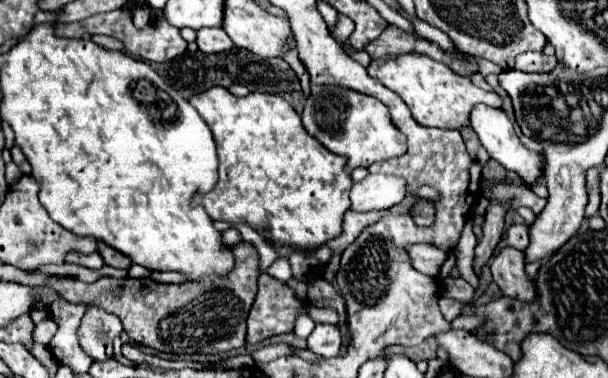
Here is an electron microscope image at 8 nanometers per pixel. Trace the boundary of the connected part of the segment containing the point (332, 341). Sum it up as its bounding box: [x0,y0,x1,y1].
[307,324,341,358]

